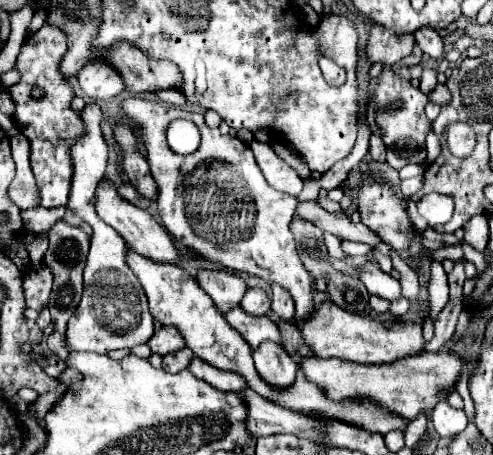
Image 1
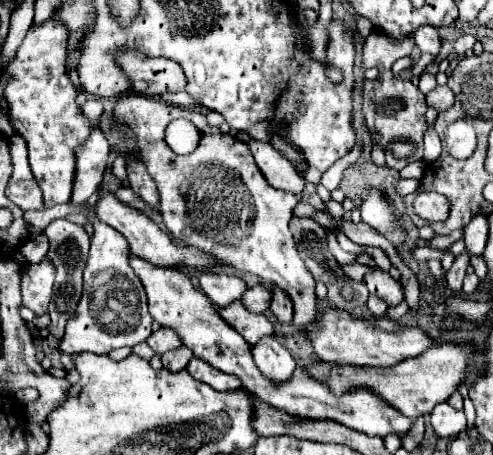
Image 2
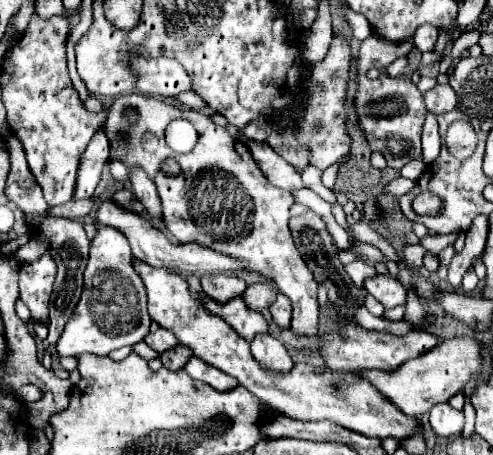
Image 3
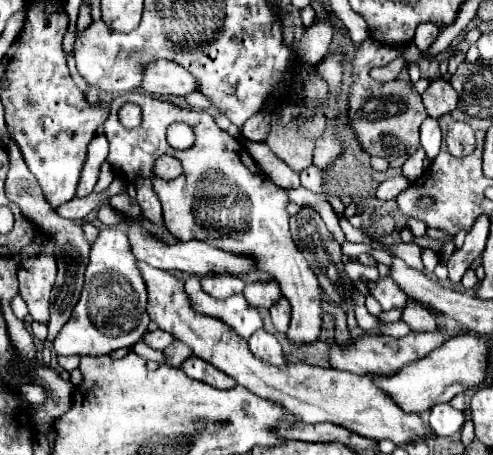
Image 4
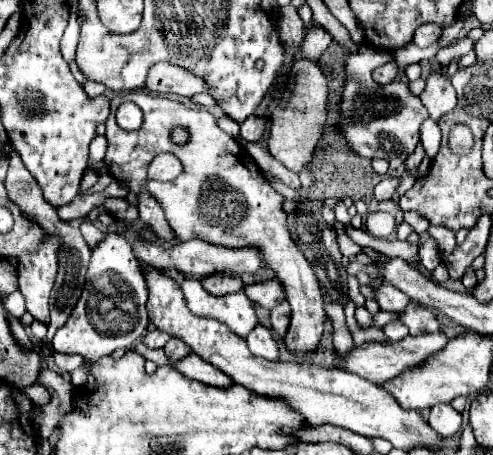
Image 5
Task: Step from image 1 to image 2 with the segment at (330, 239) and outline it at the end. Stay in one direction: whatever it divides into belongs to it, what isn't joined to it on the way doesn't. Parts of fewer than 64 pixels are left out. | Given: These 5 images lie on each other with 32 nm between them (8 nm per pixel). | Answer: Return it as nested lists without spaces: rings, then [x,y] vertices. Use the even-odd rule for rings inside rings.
[[[328,233],[327,239],[330,253],[336,261],[344,264],[352,263],[355,261],[355,256],[348,254],[348,252],[344,252],[344,250],[340,248],[334,234]]]

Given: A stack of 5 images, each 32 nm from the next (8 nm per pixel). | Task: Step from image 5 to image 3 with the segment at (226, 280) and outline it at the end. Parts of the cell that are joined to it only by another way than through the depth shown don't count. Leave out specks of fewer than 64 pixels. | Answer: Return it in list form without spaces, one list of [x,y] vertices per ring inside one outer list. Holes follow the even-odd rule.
[[[224,274],[218,275],[203,275],[200,279],[202,292],[216,300],[218,304],[220,302],[228,302],[236,296],[242,296],[244,294],[244,288],[246,288],[246,282],[238,276],[224,276]]]

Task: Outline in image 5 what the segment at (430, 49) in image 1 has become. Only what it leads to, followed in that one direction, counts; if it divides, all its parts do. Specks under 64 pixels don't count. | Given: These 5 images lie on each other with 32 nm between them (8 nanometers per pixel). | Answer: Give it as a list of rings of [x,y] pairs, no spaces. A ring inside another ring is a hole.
[[[422,24],[420,28],[416,28],[416,34],[414,34],[414,44],[420,46],[420,48],[426,48],[430,44],[434,44],[442,34],[442,28],[438,24]]]

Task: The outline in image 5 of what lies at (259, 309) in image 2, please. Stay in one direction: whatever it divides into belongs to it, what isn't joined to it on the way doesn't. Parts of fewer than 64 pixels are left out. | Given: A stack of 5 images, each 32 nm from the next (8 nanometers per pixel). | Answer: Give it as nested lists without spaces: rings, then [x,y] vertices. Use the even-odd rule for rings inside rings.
[[[272,278],[272,280],[266,280],[266,282],[258,282],[258,284],[248,284],[244,286],[244,292],[248,296],[250,302],[254,304],[260,304],[264,308],[274,308],[276,304],[280,304],[280,300],[284,300],[284,292],[282,292],[282,284]]]

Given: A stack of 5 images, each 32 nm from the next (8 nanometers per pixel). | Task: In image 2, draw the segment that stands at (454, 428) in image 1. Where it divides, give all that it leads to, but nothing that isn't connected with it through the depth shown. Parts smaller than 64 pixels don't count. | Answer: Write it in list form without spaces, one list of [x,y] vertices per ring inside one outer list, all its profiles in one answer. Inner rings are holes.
[[[448,402],[436,404],[430,414],[430,422],[440,438],[454,438],[462,430],[466,430],[466,416],[462,410],[452,408]]]

